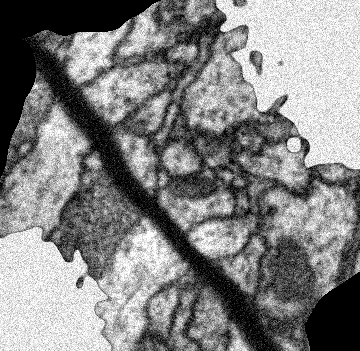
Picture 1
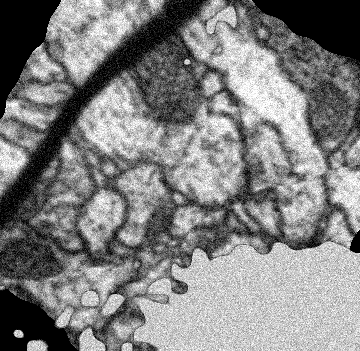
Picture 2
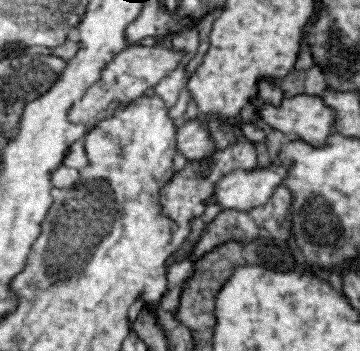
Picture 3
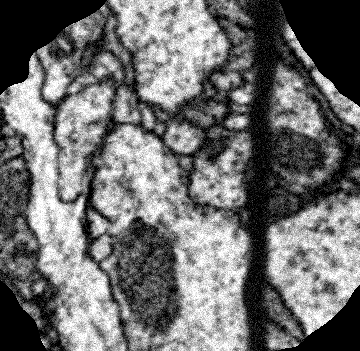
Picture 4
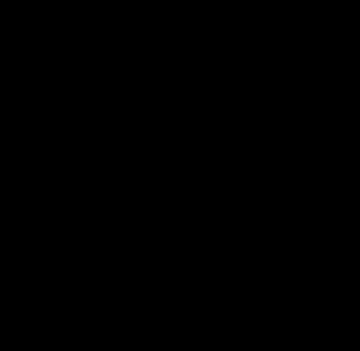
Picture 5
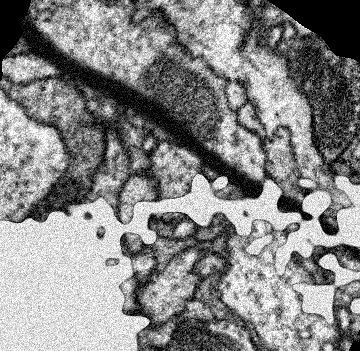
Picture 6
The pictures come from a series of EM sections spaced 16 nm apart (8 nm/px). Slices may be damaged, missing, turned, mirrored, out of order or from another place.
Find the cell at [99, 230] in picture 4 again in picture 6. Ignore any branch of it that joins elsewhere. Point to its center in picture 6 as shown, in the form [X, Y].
[245, 115]

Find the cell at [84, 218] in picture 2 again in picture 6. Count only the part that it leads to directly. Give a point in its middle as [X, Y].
[137, 195]

